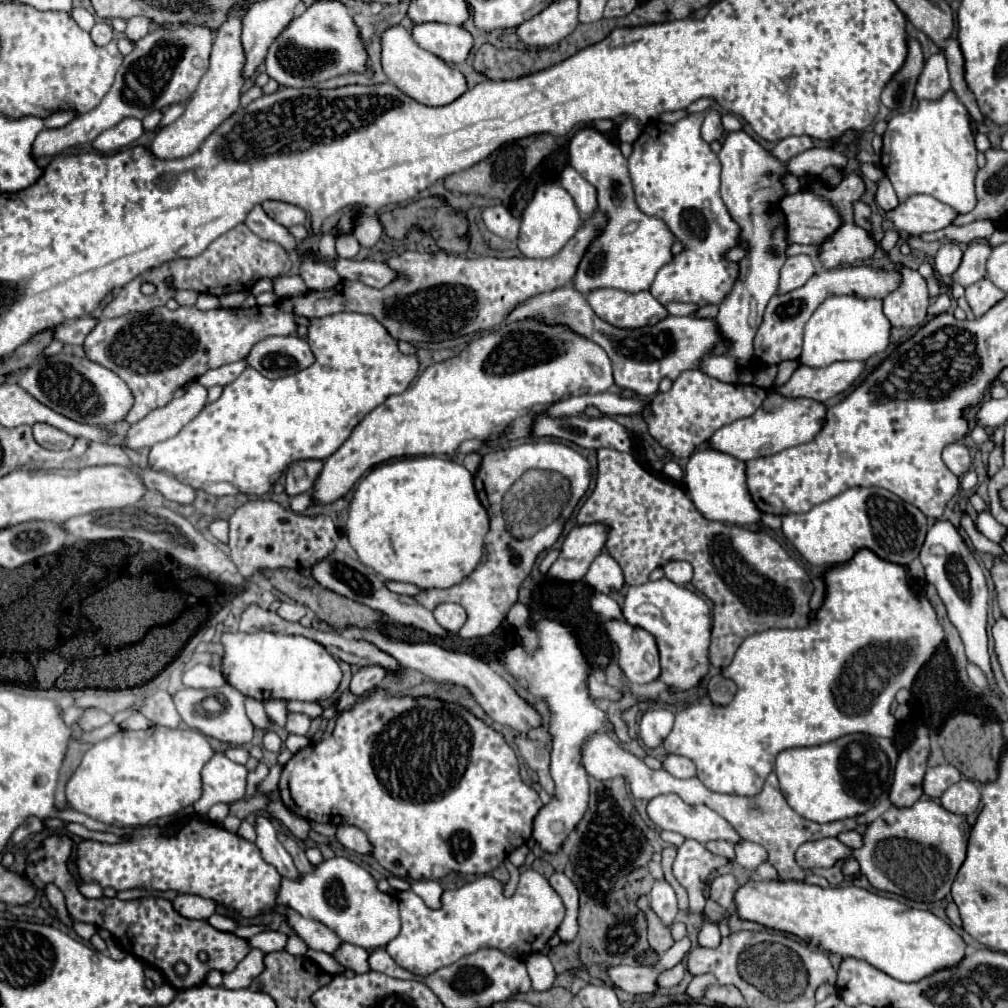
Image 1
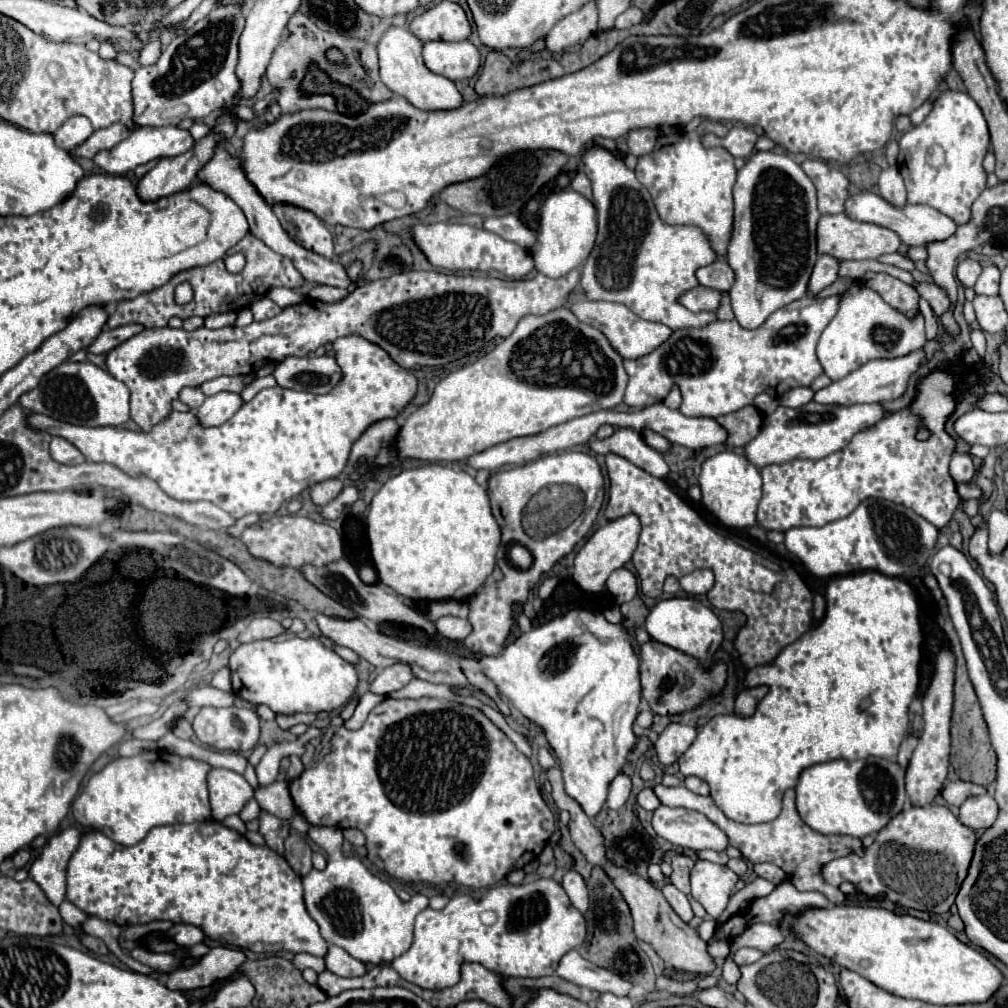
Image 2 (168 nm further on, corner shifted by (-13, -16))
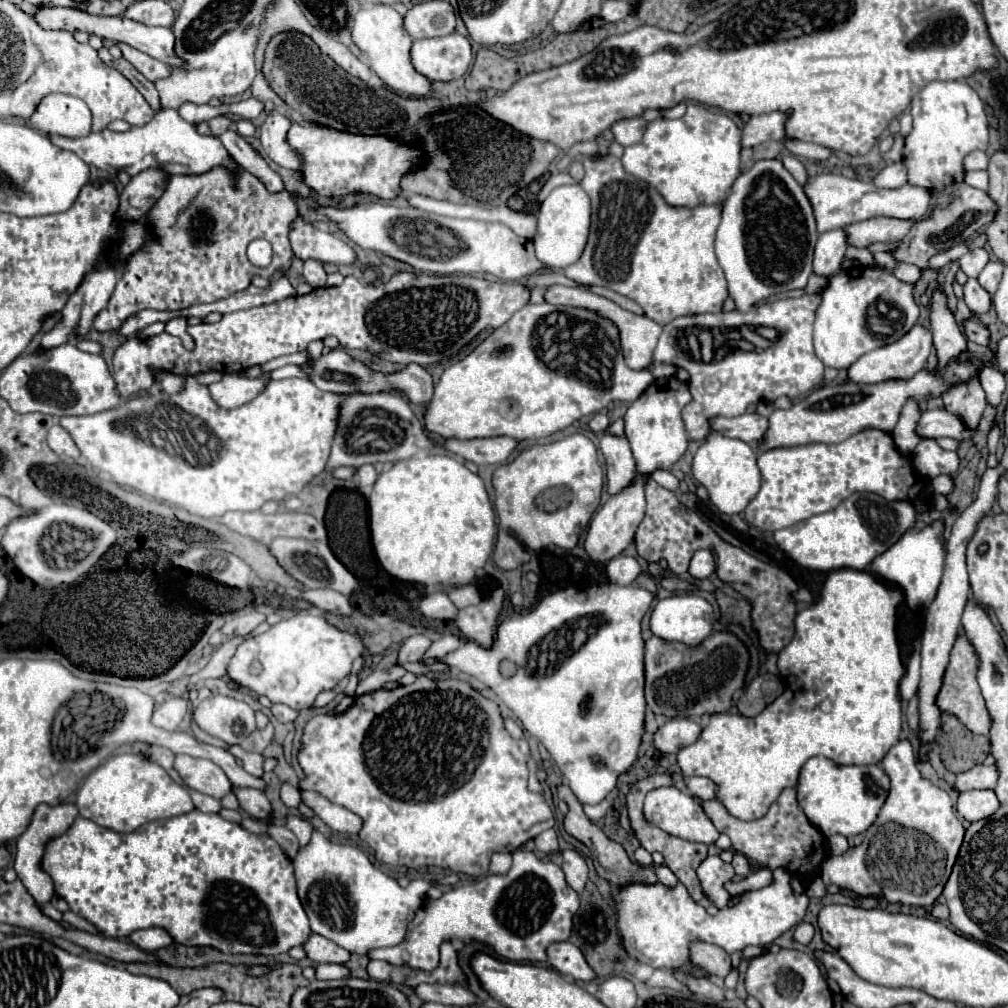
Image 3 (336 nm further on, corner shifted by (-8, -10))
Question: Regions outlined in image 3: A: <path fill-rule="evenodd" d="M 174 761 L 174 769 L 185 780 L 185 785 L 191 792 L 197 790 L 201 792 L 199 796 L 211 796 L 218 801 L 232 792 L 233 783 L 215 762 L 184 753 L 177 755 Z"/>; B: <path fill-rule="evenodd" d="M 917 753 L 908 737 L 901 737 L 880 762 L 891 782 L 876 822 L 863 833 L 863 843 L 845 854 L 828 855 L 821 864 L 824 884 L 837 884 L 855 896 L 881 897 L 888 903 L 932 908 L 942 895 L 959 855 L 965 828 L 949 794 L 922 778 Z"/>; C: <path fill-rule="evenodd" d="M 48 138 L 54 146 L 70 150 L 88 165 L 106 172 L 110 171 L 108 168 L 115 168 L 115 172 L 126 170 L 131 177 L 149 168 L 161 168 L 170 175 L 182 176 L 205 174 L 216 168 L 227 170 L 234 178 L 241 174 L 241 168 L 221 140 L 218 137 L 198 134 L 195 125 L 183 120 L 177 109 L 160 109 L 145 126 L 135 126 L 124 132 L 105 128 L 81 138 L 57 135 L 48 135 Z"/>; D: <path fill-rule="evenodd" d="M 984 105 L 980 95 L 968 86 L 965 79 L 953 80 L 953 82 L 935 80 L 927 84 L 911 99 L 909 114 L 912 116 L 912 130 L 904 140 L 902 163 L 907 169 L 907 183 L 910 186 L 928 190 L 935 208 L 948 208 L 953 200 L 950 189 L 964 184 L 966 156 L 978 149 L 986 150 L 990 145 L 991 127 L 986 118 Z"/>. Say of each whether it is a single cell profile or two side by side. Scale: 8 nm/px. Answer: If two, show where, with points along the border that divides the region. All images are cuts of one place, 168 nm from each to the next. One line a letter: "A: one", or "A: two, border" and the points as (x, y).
A: one
B: one
C: one
D: one

